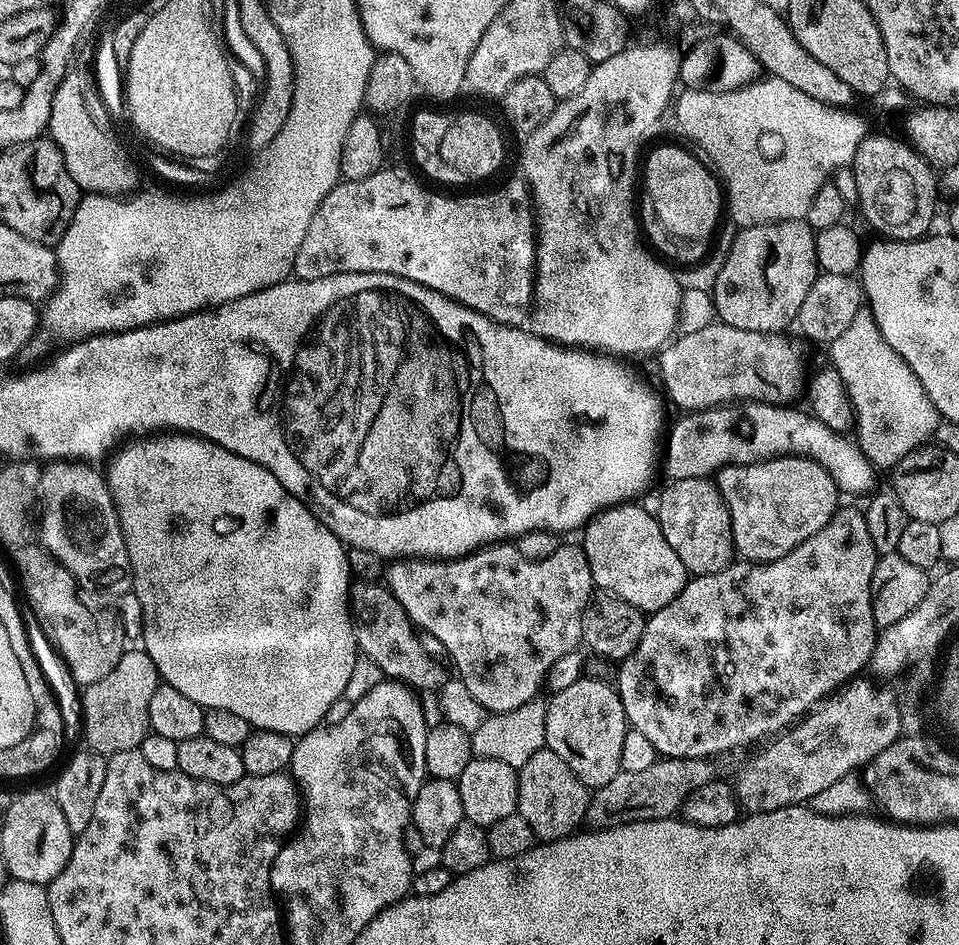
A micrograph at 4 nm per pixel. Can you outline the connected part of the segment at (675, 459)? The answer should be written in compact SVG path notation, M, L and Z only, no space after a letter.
M735 403L681 415L682 418L673 426L672 433L670 428L666 436L668 472L672 480L708 478L725 468L727 464L741 463L740 408L741 405Z

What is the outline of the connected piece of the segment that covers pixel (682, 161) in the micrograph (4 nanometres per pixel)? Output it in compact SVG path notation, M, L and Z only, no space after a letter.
M664 144L654 149L648 161L642 164L642 184L644 180L648 187L648 200L661 226L680 240L706 239L712 231L717 231L720 212L722 216L721 181L714 175L713 169L699 155L696 156L691 156L676 144Z

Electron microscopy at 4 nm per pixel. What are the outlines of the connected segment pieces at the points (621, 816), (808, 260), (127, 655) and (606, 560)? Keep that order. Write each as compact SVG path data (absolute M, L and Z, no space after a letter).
M657 758L654 766L637 772L619 772L606 786L595 789L588 797L588 809L584 815L587 827L592 830L601 828L617 828L630 822L650 822L651 820L673 819L683 809L686 798L698 786L706 786L714 779L714 772L707 759L669 760Z
M807 219L780 220L777 224L759 224L739 229L733 235L732 248L736 252L736 326L738 330L755 332L784 332L787 324L796 324L798 310L810 286L818 275L816 263L816 232Z
M132 646L129 652L121 651L110 674L83 689L82 736L85 741L88 739L87 747L105 758L113 756L115 752L139 749L142 738L150 731L150 697L161 683L160 672L147 652L136 646Z
M630 502L626 505L617 505L599 515L593 517L584 525L582 529L582 547L586 554L586 562L590 562L590 574L592 575L593 585L597 589L601 588L601 593L616 596L622 602L630 602L639 612L651 614L662 610L689 582L690 573L686 566L682 566L682 558L674 554L670 547L670 542L662 535L662 526L656 520L651 511L639 508L639 503Z

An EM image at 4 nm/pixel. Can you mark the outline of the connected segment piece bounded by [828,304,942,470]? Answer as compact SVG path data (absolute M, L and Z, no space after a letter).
M861 305L853 322L850 322L845 333L832 340L828 351L832 358L831 365L840 374L856 413L854 429L856 441L877 469L891 469L904 456L924 446L935 435L942 423L940 412L926 394L925 387L922 386L922 382L919 382L918 376L914 374L909 363L883 338L869 305Z

